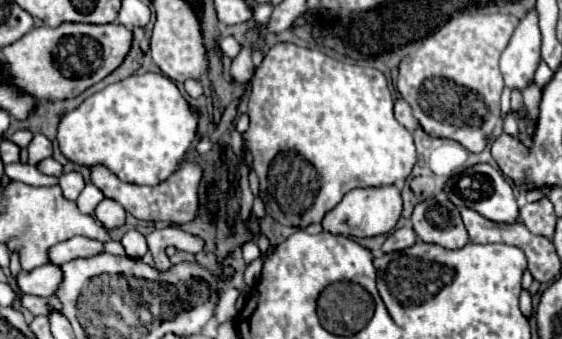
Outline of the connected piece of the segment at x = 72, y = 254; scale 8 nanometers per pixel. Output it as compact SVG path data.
M73 237L69 241L57 243L49 249L49 259L55 265L63 265L67 261L79 259L79 257L95 257L99 253L105 253L103 243L89 239L89 237Z

